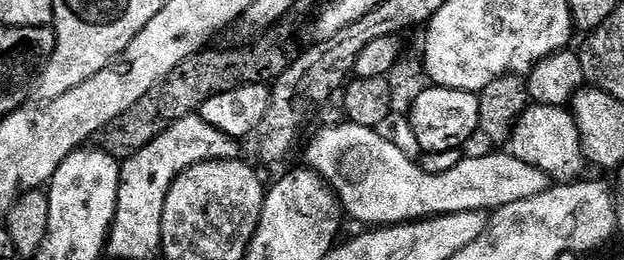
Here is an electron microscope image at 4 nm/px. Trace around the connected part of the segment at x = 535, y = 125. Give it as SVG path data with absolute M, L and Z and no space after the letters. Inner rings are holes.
M528 105L512 128L509 153L560 183L576 181L585 167L583 138L579 135L575 115L562 106Z

